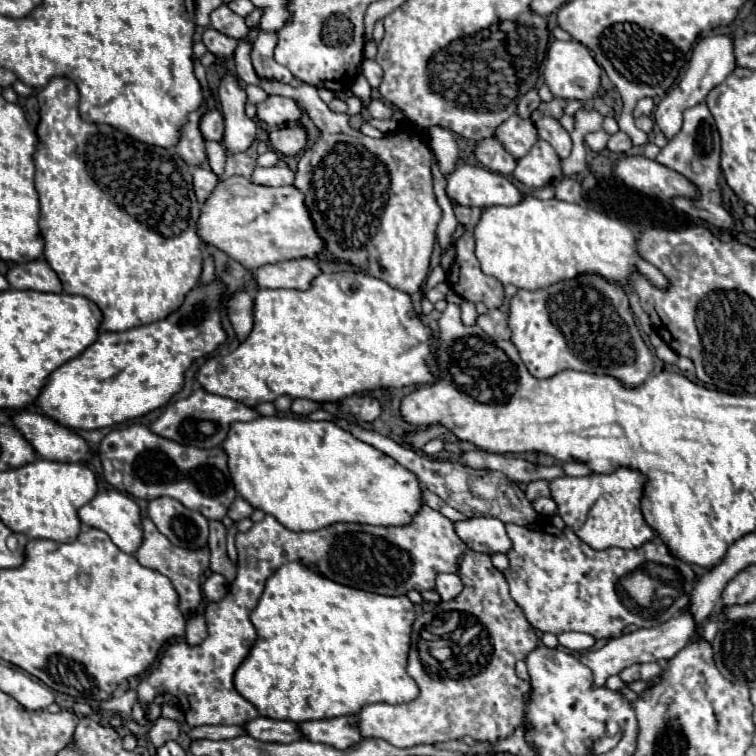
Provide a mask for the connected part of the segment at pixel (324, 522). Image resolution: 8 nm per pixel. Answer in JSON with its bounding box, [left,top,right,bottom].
[221,417,421,531]

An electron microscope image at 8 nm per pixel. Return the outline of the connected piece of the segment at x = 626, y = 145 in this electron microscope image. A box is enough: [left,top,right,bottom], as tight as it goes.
[607,131,633,153]

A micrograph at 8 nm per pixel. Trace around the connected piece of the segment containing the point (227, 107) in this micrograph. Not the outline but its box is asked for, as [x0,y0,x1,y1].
[219,75,255,153]

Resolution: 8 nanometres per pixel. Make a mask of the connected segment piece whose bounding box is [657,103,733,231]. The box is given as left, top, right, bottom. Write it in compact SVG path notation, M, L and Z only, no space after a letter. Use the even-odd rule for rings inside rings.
M699 103L699 105L685 111L683 129L679 131L679 135L675 135L675 139L671 139L661 149L661 153L657 155L657 163L665 165L669 169L675 169L677 173L685 175L687 179L691 179L699 187L701 197L697 201L675 197L673 199L675 209L679 209L695 219L703 219L717 229L729 231L733 227L733 219L721 205L721 187L719 187L719 171L721 171L719 169L719 151L721 149L719 149L719 145L721 145L721 139L719 139L719 131L715 127L713 115L711 115L707 103Z

